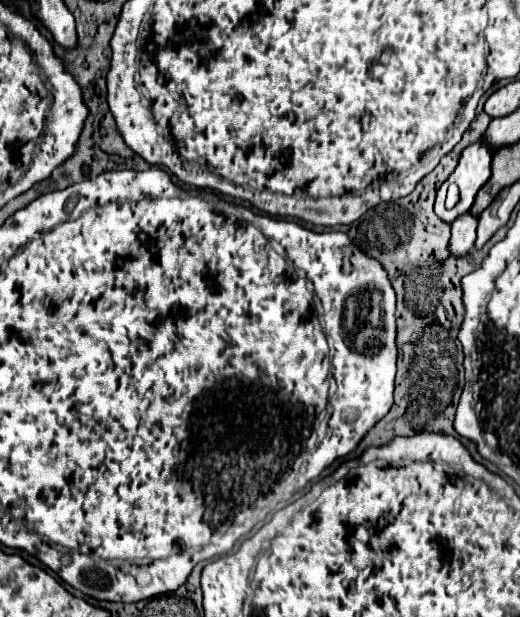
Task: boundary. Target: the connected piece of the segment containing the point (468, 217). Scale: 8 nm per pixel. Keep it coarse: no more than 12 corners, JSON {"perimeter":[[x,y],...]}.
{"perimeter":[[470,211],[452,223],[450,253],[466,255],[476,241],[478,217]]}

